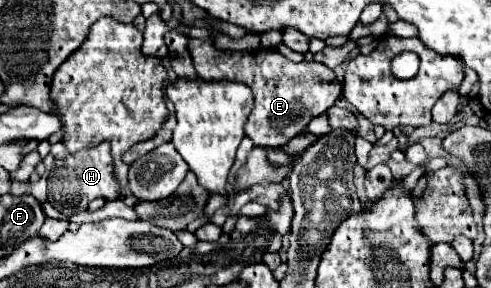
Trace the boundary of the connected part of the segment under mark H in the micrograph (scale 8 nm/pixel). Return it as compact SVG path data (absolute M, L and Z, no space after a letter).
M101 143L95 147L87 147L65 161L65 175L51 175L49 183L49 203L63 215L73 215L87 209L87 203L97 197L105 197L109 201L119 197L119 185L113 177L113 159L111 159L111 145Z

